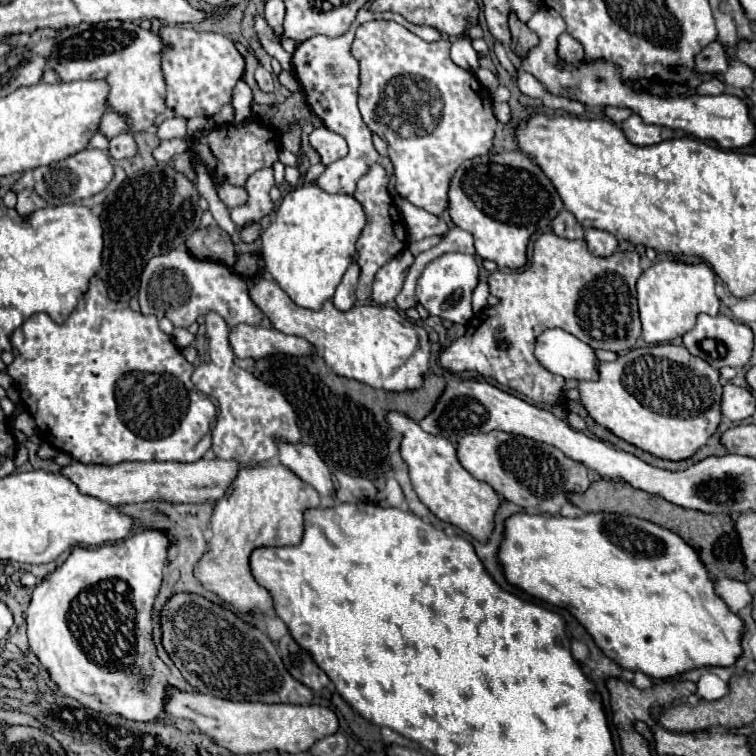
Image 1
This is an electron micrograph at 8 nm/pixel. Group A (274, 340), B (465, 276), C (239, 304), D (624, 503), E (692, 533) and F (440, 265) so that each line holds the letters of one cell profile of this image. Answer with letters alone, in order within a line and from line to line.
A
B F
C
D E

